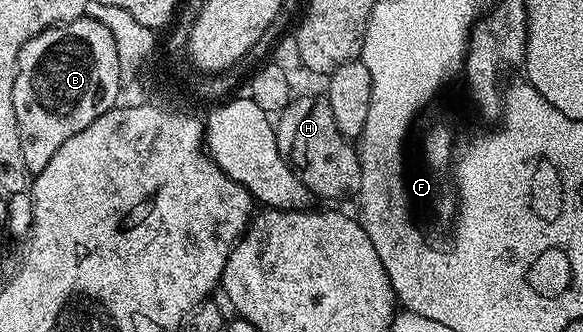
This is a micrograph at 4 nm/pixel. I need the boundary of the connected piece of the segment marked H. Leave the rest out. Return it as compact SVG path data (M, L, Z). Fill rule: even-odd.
M324 95L301 96L290 100L288 106L276 117L277 149L287 162L287 166L297 176L297 181L305 187L306 193L314 192L325 200L345 200L356 197L360 190L361 153L351 145L350 137L343 135L335 122L335 114L331 110L328 99Z

